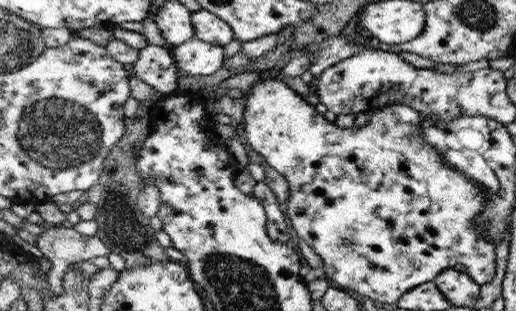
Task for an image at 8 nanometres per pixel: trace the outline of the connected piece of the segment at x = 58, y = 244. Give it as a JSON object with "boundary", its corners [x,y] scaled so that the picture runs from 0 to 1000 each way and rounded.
{"boundary":[[[116,723],[70,759],[68,788],[103,849],[91,900],[101,949],[116,949],[126,932],[122,887],[136,852],[149,842],[171,842],[215,814],[188,759],[153,756],[151,743],[141,733],[128,736]]]}

